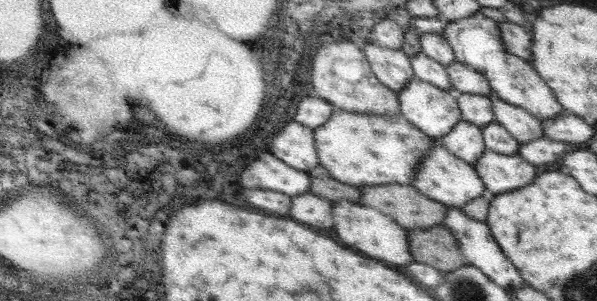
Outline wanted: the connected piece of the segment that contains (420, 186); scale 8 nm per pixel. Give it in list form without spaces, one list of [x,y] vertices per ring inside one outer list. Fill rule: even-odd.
[[[441,138],[429,142],[429,148],[423,152],[423,158],[417,162],[417,168],[413,170],[409,186],[413,186],[417,192],[439,204],[453,204],[453,206],[463,206],[469,200],[483,196],[485,192],[481,180],[473,172],[473,166],[447,152],[441,144]]]

